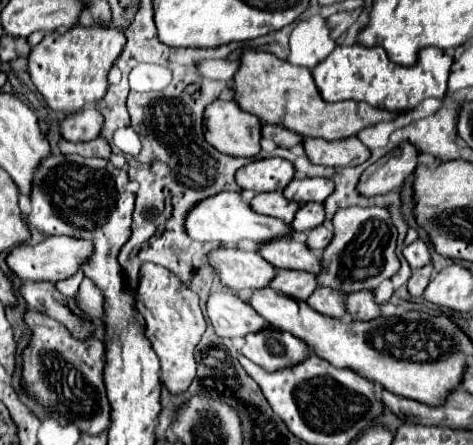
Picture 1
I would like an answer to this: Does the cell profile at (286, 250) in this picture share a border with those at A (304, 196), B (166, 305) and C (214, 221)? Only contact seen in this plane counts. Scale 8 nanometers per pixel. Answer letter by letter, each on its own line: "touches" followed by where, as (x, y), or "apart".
A: apart
B: apart
C: touches (275, 239)

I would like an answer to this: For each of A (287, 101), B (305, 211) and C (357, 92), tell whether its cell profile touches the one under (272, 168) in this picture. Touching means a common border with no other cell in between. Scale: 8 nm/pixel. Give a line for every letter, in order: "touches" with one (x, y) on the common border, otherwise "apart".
A: apart
B: apart
C: apart

